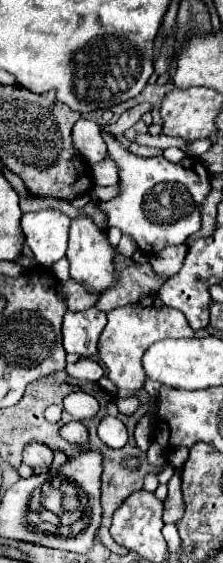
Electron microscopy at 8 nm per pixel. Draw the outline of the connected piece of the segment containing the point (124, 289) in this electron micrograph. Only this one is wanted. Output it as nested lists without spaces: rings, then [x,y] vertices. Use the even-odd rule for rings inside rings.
[[[116,250],[116,284],[96,302],[96,308],[110,312],[112,308],[138,302],[158,292],[164,286],[164,280],[152,272],[150,264],[134,264],[132,258],[124,258]]]

